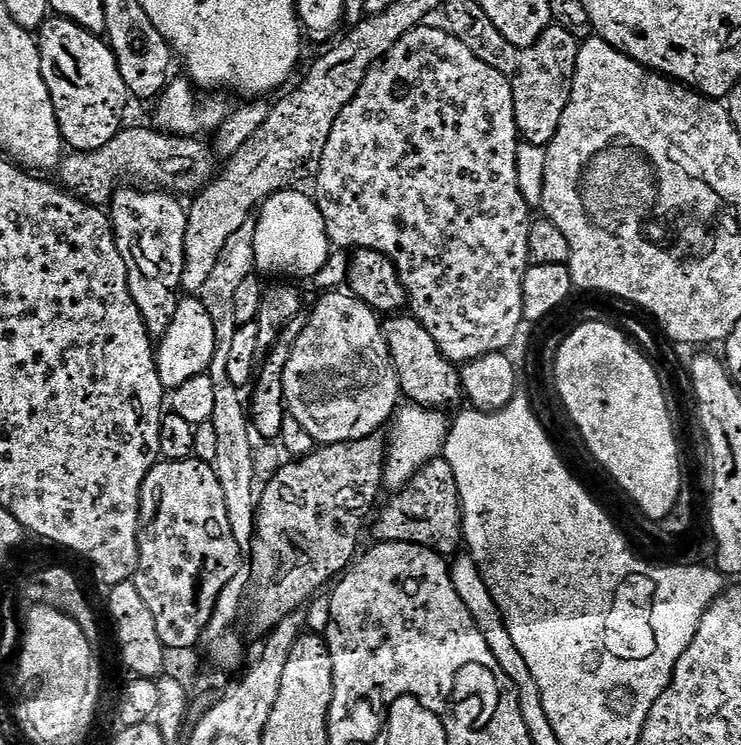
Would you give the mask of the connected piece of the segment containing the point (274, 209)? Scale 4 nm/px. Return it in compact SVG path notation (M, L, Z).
M285 190L264 201L255 217L256 233L254 234L254 254L256 255L257 273L265 272L272 278L292 278L288 276L316 276L328 264L330 241L326 234L326 222L320 213L320 207L311 195L304 190Z

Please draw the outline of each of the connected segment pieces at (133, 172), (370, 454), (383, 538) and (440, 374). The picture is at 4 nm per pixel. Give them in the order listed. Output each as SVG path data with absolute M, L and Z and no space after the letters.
M126 126L98 150L73 151L65 155L61 159L58 175L67 191L99 208L111 201L126 176L129 183L142 185L148 190L168 191L176 196L193 195L212 183L218 172L218 160L213 149L201 142L195 137L176 136L150 126Z
M380 430L358 441L323 445L304 457L283 463L274 478L263 485L256 505L250 587L250 600L256 603L252 608L252 620L258 627L271 630L284 616L303 609L327 580L335 581L357 559L356 547L360 544L364 523L368 515L369 520L373 515L376 499L385 487L387 445L387 435Z
M442 458L429 461L427 465L409 483L407 487L397 491L392 496L393 500L379 509L376 520L376 537L380 542L406 542L407 544L417 544L423 548L433 548L441 554L455 553L456 547L461 547L464 539L464 510L460 505L460 494L458 492L458 482L454 482L454 470L450 462Z
M392 314L383 321L385 340L389 346L390 358L394 370L397 371L401 393L413 405L423 408L447 410L451 404L462 400L460 374L457 365L446 359L442 350L438 350L438 342L430 338L430 334L411 314Z

